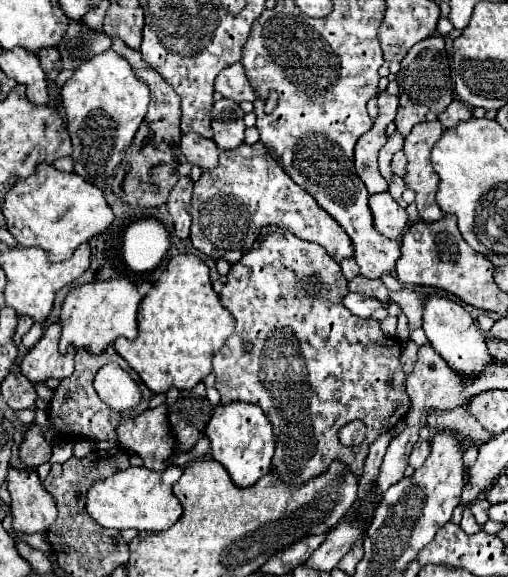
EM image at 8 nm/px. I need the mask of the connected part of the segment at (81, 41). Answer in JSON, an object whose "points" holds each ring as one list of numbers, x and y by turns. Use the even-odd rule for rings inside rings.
{"points":[[70,20,66,36,58,50,62,54,62,66,68,70,76,70,84,60,90,60,110,46,112,42,104,32,92,32,82,22]]}

